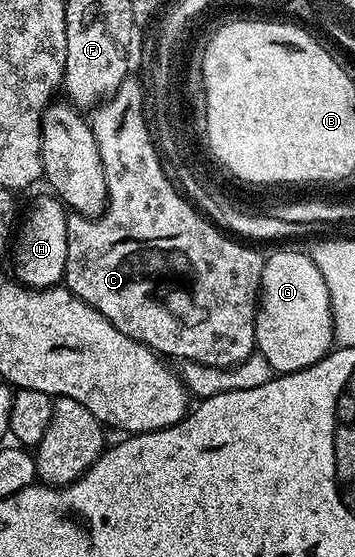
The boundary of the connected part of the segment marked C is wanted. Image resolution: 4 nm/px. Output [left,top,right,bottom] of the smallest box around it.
[63,75,265,369]

